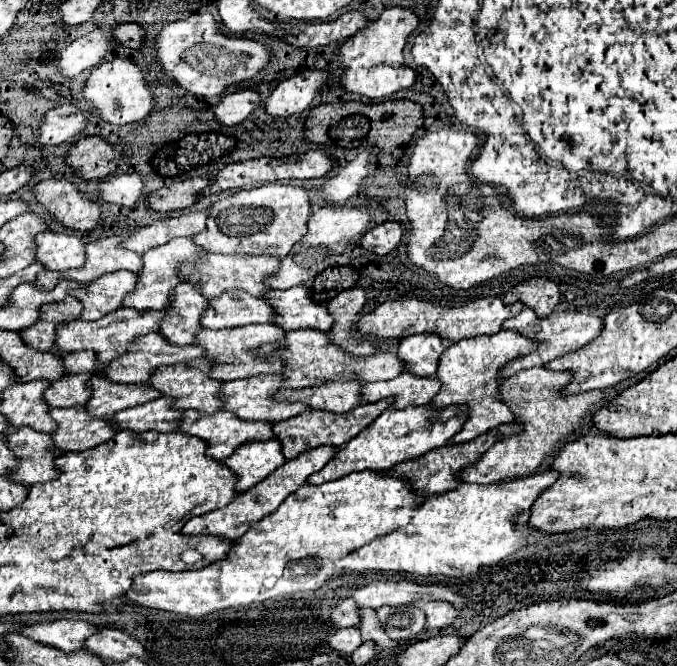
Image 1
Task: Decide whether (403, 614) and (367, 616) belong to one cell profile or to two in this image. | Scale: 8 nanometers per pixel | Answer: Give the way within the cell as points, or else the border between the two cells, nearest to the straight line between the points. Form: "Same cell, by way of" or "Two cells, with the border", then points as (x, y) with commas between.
Two cells, with the border (376, 610), (376, 615), (379, 619), (379, 624), (384, 628), (386, 635), (391, 640), (396, 640), (399, 644)

